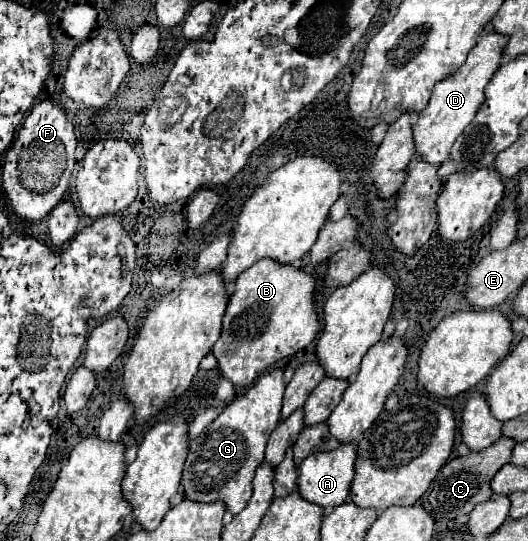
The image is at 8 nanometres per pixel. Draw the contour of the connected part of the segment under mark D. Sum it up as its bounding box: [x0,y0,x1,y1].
[413,33,507,163]

